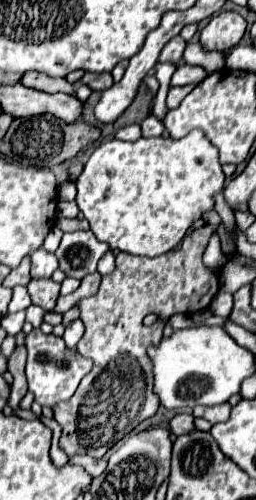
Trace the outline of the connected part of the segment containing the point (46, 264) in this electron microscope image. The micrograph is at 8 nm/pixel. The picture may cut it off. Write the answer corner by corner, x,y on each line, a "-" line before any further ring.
38,248
36,252
30,254
30,260
32,260
32,278
50,278
52,272
58,268
58,260
54,254
46,252
44,248

